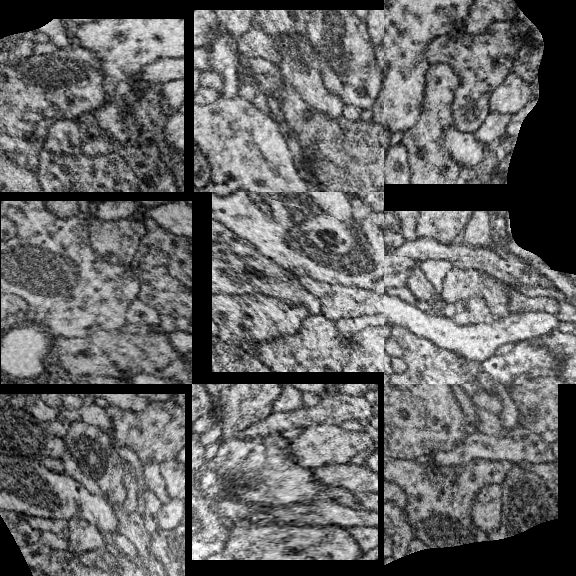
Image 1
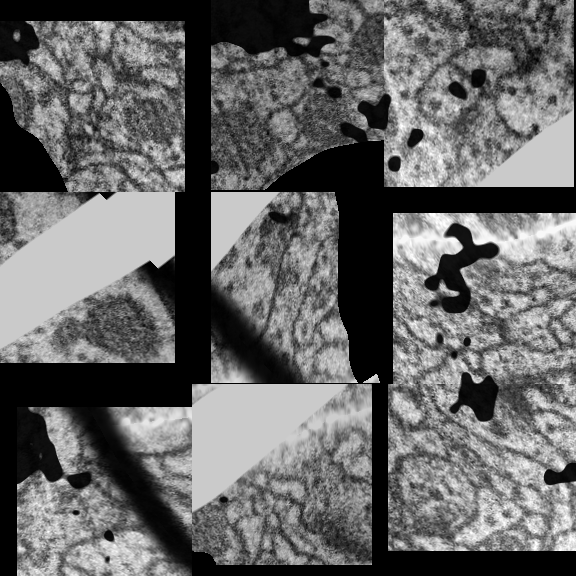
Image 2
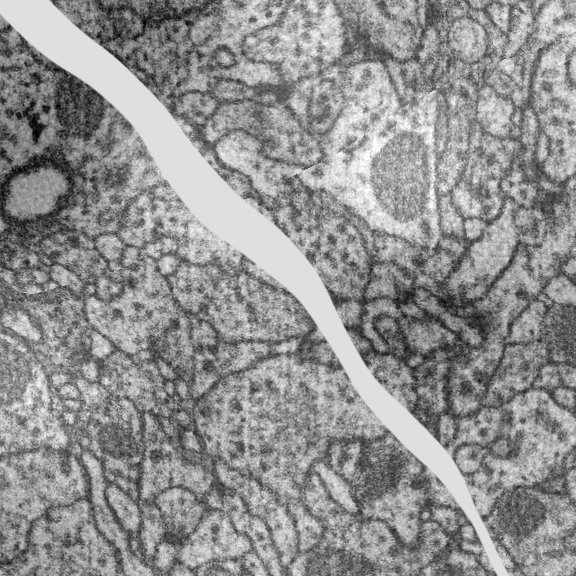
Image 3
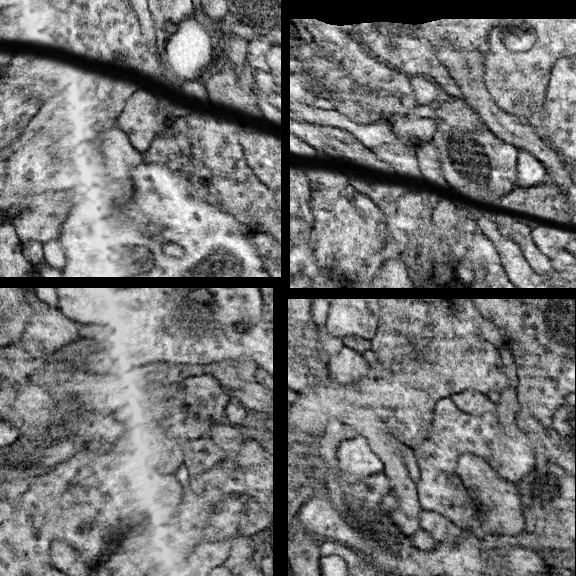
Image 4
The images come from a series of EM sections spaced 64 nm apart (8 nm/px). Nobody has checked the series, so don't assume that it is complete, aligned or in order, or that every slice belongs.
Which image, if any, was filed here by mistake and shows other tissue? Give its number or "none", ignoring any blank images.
none

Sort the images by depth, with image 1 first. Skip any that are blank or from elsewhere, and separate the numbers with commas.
1, 4, 2, 3

